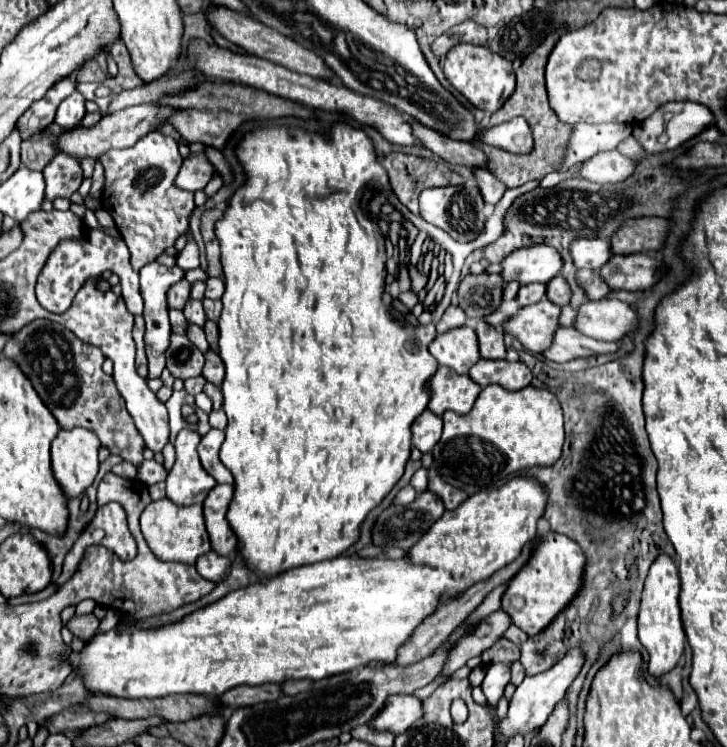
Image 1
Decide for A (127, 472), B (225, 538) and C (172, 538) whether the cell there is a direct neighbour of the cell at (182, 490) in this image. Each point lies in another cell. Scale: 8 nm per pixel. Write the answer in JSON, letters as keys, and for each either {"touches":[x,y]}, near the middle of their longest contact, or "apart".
{"A":"apart","B":{"touches":[207,494]},"C":{"touches":[181,504]}}

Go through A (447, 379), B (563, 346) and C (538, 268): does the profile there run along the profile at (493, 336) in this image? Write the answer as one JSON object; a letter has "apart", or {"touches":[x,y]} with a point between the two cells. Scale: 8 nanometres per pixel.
{"A":"apart","B":"apart","C":"apart"}

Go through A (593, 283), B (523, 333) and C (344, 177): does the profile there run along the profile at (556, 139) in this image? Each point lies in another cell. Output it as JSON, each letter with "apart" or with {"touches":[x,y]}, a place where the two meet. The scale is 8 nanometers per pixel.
{"A":"apart","B":"apart","C":{"touches":[524,183]}}

